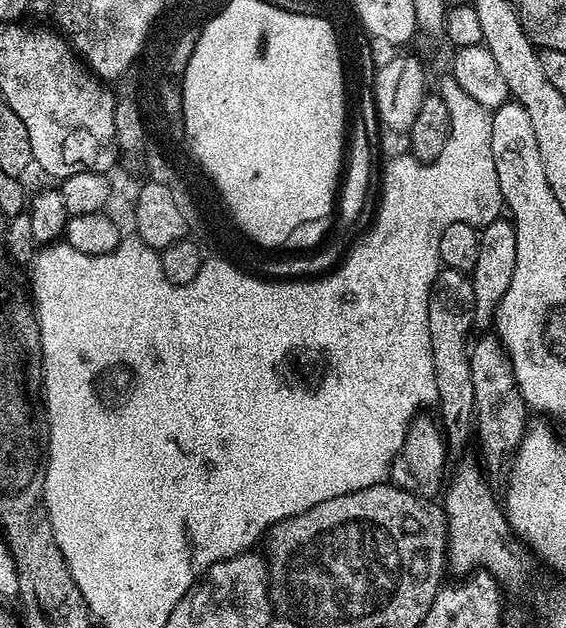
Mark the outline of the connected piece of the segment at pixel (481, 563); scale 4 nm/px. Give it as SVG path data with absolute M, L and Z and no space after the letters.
M475 460L461 461L442 493L441 507L447 515L447 568L455 578L470 576L476 570L486 570L508 593L523 592L535 572L536 557L516 536L504 509L487 486L489 476L484 465Z

